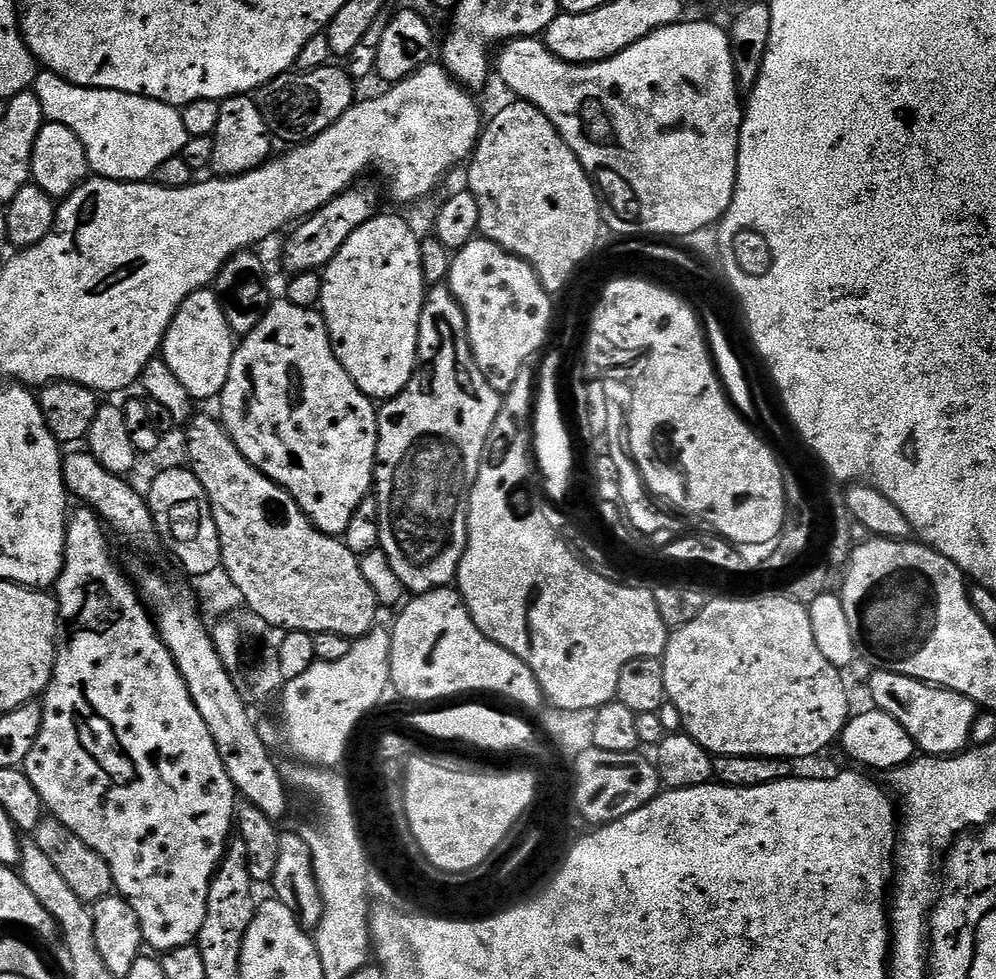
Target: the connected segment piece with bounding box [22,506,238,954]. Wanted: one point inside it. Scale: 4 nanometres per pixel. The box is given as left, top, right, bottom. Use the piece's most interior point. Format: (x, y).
(124, 759)

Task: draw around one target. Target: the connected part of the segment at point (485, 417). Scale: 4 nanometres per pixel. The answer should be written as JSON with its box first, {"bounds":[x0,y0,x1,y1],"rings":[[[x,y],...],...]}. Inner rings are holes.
{"bounds":[374,286,501,593],"rings":[[[446,286],[429,287],[427,296],[424,298],[424,309],[421,312],[421,324],[418,330],[416,370],[410,378],[409,384],[396,397],[387,401],[378,412],[378,446],[376,447],[374,495],[378,506],[378,514],[380,515],[379,548],[384,551],[386,558],[390,558],[390,567],[394,569],[394,574],[398,574],[398,578],[402,578],[402,586],[409,593],[432,592],[435,588],[446,588],[456,584],[456,575],[468,545],[468,499],[472,493],[474,482],[478,478],[478,470],[492,433],[494,418],[498,418],[501,399],[501,393],[495,392],[490,386],[490,382],[486,382],[482,370],[474,362],[462,306]]]}

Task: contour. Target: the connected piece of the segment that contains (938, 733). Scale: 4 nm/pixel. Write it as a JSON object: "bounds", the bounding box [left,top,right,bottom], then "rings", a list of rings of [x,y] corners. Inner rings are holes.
{"bounds":[868,670,978,756],"rings":[[[876,670],[871,674],[873,676],[868,680],[868,692],[872,695],[871,703],[886,714],[893,716],[893,718],[898,718],[898,722],[902,722],[902,727],[906,729],[906,734],[910,734],[910,738],[914,738],[917,749],[919,749],[923,755],[954,756],[969,747],[972,739],[974,718],[978,711],[973,700],[966,698],[962,694],[958,694],[954,690],[935,688],[932,684],[915,680],[909,676],[903,676],[897,672]]]}

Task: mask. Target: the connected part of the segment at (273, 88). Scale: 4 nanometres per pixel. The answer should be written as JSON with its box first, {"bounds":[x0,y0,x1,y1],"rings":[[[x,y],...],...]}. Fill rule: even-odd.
{"bounds":[258,67,357,146],"rings":[[[343,67],[285,72],[258,90],[260,113],[277,141],[285,140],[288,146],[299,146],[334,126],[334,122],[352,108],[357,99],[355,87],[357,85]]]}

